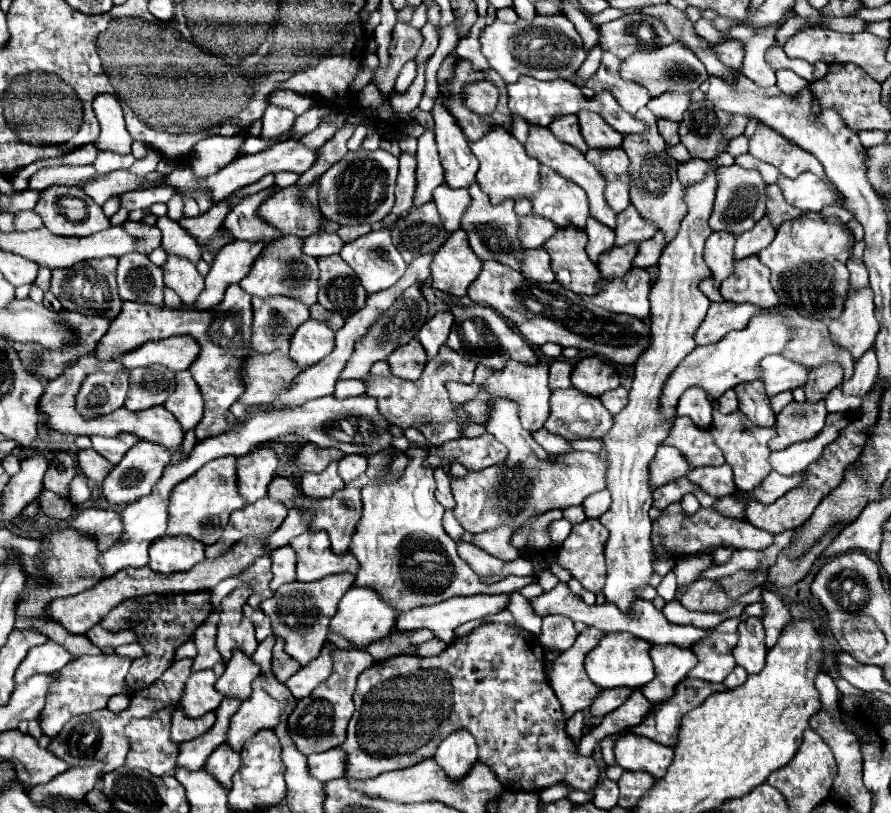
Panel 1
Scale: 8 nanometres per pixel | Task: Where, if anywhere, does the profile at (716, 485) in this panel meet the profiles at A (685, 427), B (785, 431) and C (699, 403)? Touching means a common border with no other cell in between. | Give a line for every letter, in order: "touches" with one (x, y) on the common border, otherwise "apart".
A: touches (708, 465)
B: apart
C: apart

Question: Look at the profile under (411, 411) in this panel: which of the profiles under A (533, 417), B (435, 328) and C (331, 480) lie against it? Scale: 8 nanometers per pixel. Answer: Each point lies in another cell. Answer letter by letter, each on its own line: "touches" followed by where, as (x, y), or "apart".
A: touches (469, 413)
B: touches (437, 353)
C: apart

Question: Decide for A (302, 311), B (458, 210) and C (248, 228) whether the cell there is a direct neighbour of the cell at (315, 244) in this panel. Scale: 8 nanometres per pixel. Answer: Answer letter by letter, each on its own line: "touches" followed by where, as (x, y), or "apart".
A: apart
B: apart
C: apart

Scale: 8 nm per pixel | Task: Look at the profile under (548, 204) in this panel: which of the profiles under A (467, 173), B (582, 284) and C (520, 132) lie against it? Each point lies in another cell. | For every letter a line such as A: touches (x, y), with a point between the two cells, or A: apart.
A: apart
B: touches (572, 227)
C: apart

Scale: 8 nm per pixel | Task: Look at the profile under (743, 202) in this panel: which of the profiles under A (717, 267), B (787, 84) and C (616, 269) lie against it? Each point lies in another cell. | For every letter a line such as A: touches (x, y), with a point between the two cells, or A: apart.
A: touches (724, 231)
B: apart
C: apart

